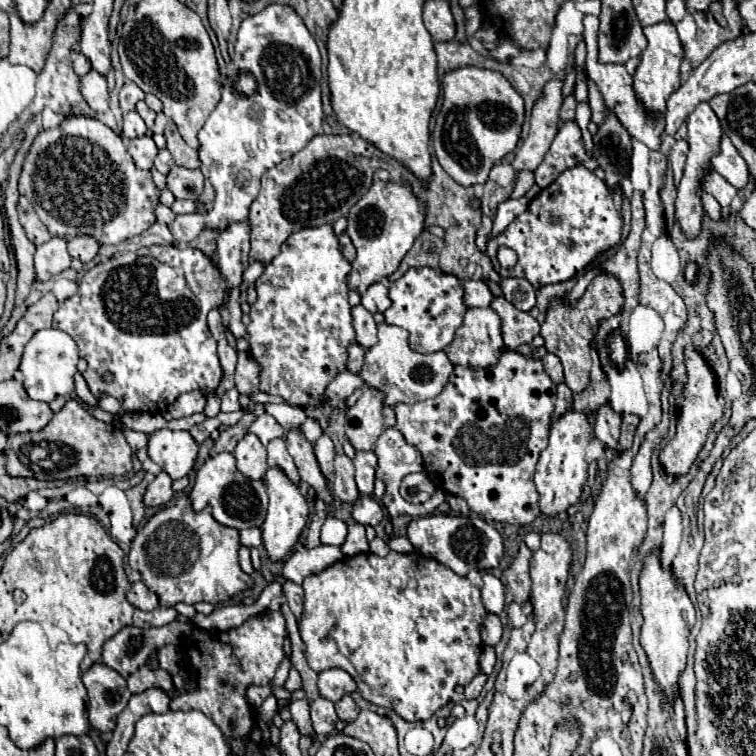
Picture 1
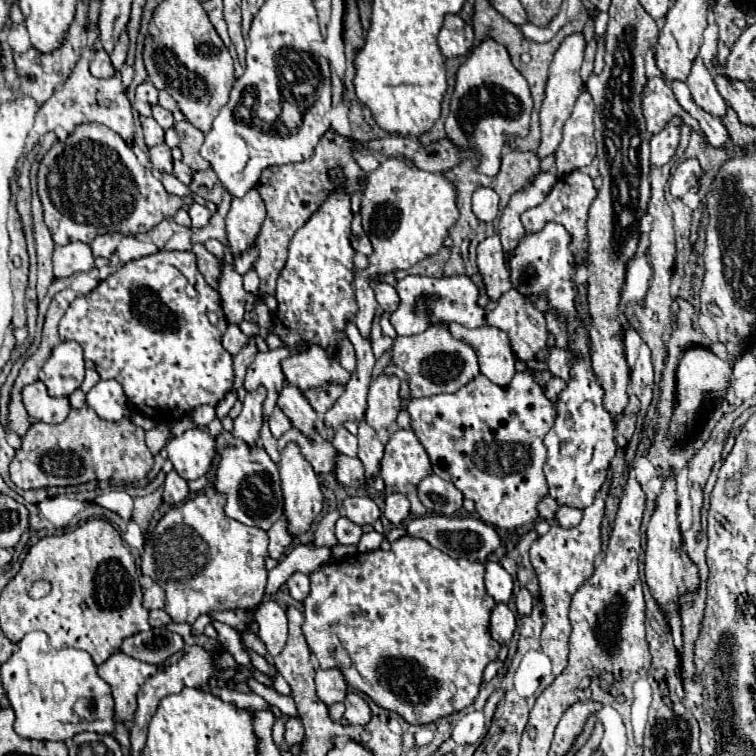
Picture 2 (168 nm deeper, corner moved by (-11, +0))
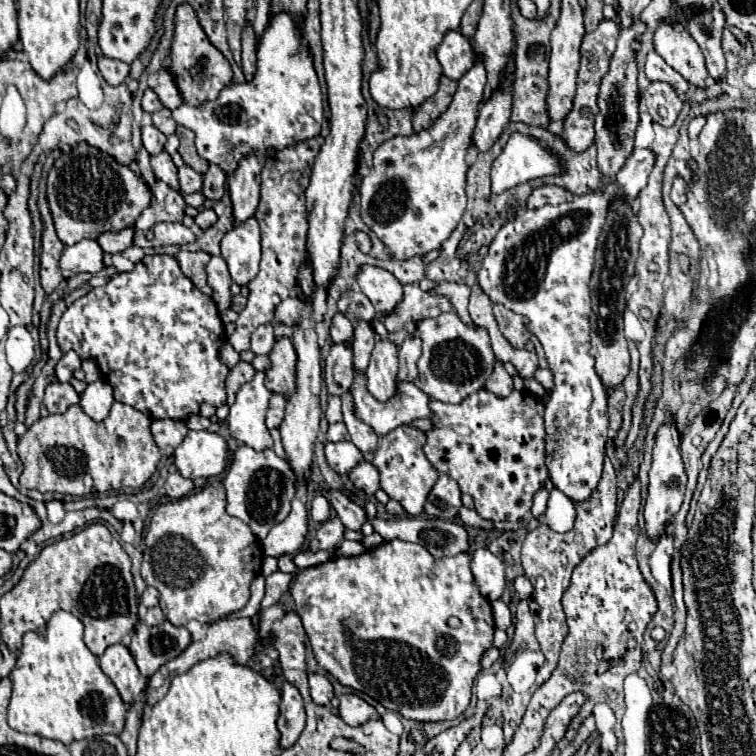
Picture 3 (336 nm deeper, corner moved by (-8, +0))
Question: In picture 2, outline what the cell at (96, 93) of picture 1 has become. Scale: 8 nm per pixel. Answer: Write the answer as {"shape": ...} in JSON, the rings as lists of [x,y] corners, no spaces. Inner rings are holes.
{"shape":[[[127,26],[125,30],[119,34],[119,40],[115,42],[115,48],[111,52],[111,62],[117,70],[121,70],[121,66],[125,64],[125,58],[127,58],[127,46],[129,46],[129,34],[127,34]]]}

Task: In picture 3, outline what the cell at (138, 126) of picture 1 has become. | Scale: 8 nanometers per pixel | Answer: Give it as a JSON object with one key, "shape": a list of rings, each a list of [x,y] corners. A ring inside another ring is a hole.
{"shape":[[[144,114],[144,120],[142,120],[142,144],[150,154],[162,152],[166,144],[166,136],[152,124],[150,114]]]}

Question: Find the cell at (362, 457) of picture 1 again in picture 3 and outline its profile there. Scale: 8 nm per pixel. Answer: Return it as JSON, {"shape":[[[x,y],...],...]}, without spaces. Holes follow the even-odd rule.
{"shape":[[[350,392],[342,394],[342,414],[344,414],[344,424],[348,426],[348,432],[352,436],[352,442],[354,446],[364,454],[364,456],[370,456],[376,446],[378,446],[378,436],[374,434],[374,430],[370,426],[366,426],[364,422],[360,422],[354,412],[352,412],[352,398],[350,398]]]}

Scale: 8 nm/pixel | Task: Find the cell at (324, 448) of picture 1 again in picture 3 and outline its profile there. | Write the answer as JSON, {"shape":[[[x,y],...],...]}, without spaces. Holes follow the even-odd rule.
{"shape":[[[366,460],[352,468],[352,472],[348,472],[348,478],[354,484],[354,488],[362,490],[366,496],[374,496],[374,492],[378,490],[378,470]]]}

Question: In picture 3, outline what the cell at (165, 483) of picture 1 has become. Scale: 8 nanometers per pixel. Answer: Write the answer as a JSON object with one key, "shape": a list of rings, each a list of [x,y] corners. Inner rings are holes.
{"shape":[[[170,472],[164,488],[166,488],[166,496],[168,496],[168,498],[178,500],[178,498],[188,496],[188,494],[194,490],[194,484],[192,484],[192,480],[180,476],[180,472]]]}

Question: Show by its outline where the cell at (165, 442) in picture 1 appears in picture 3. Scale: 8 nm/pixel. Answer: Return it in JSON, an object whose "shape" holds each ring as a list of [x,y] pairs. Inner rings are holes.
{"shape":[[[188,430],[188,436],[174,450],[174,464],[184,478],[218,476],[226,466],[228,448],[218,434],[206,430]]]}

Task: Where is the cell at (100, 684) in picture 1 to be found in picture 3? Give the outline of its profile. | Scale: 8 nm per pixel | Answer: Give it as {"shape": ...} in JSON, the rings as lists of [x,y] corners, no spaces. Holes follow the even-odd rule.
{"shape":[[[124,644],[110,646],[98,658],[98,662],[100,662],[100,668],[104,670],[104,674],[118,688],[118,692],[126,704],[132,704],[132,702],[144,698],[144,688],[146,688],[148,680],[140,674],[130,650]]]}

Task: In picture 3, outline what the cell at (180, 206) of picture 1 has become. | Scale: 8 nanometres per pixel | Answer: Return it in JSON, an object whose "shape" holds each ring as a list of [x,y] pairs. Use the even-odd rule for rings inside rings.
{"shape":[[[200,210],[194,220],[196,220],[196,224],[198,224],[200,228],[208,228],[208,226],[214,224],[216,214],[214,214],[214,210]]]}

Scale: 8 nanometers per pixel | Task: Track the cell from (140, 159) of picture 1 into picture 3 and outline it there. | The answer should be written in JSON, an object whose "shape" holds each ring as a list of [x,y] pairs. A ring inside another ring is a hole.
{"shape":[[[160,152],[160,156],[152,156],[152,170],[158,180],[170,184],[172,188],[178,188],[178,176],[176,176],[176,166],[170,158],[168,152]]]}

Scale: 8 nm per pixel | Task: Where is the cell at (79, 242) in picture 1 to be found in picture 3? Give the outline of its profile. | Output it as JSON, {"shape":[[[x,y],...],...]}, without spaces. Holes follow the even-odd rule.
{"shape":[[[126,228],[120,232],[104,232],[98,236],[98,244],[104,252],[116,254],[116,252],[124,252],[128,246],[132,246],[132,236],[134,236],[134,228]]]}

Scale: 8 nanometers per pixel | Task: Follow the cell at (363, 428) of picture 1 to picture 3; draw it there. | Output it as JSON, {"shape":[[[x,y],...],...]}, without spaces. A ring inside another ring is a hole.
{"shape":[[[390,340],[376,342],[376,348],[366,370],[368,390],[376,400],[386,402],[396,394],[396,372],[398,372],[396,346]]]}

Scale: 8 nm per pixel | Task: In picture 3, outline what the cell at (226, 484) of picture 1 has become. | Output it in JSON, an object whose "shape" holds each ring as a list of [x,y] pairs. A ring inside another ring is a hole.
{"shape":[[[240,446],[234,452],[232,464],[222,480],[226,494],[228,494],[226,512],[230,516],[240,518],[244,524],[248,524],[252,528],[252,532],[262,540],[272,530],[272,526],[276,526],[278,522],[282,522],[288,516],[290,502],[296,492],[294,480],[296,480],[296,476],[292,472],[290,464],[286,460],[278,458],[274,454],[274,450],[268,448],[262,452],[256,452],[248,446]]]}

